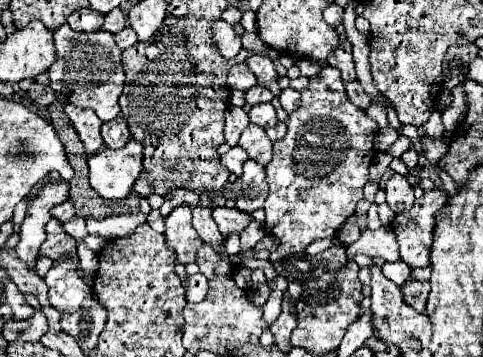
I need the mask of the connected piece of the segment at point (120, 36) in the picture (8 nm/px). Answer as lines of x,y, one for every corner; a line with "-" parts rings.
125,27
123,31
115,33
115,43
117,43
121,49
127,49
127,47
131,47
131,45
137,43
137,35
135,35
135,31
133,31
131,27

